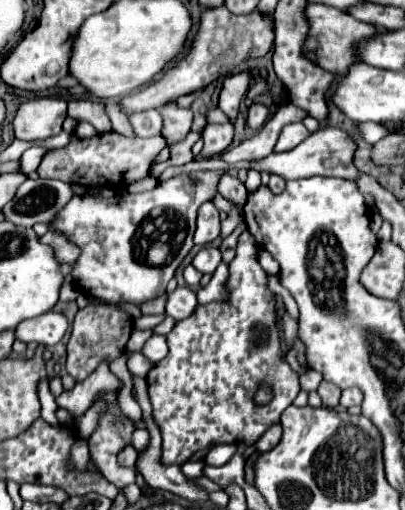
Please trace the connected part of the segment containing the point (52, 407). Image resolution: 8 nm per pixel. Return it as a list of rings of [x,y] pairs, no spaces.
[[[41,379],[37,383],[37,391],[39,391],[39,399],[41,399],[41,418],[50,425],[59,427],[60,424],[55,415],[57,403],[55,402],[55,397],[51,395],[51,391],[49,391],[49,381]]]

